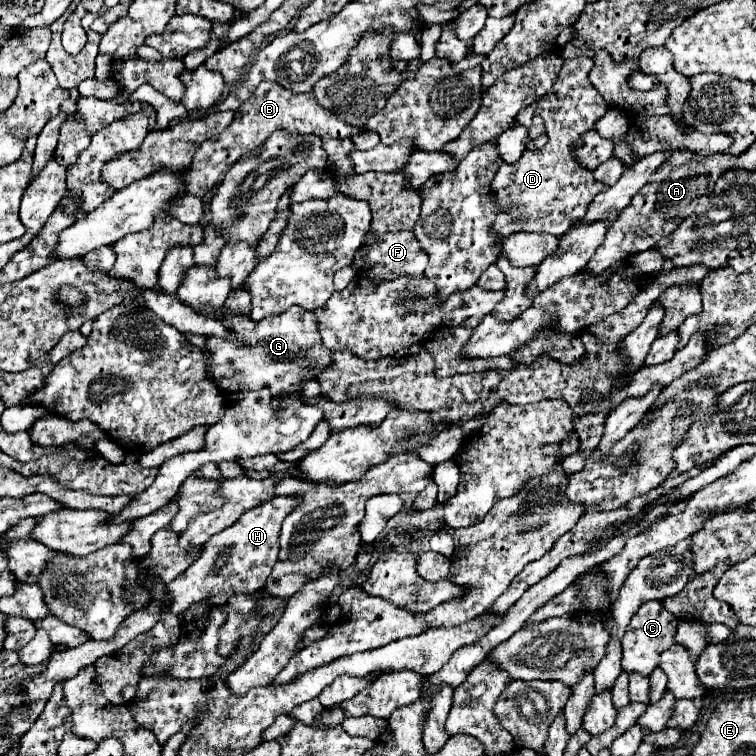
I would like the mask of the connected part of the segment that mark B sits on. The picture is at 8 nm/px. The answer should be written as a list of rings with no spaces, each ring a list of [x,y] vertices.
[[[262,82],[256,92],[240,106],[240,110],[236,110],[232,124],[216,138],[208,138],[200,150],[196,152],[196,158],[192,160],[192,168],[186,170],[186,192],[194,194],[194,196],[204,196],[204,192],[208,192],[210,188],[214,188],[220,178],[222,172],[234,164],[236,160],[240,160],[246,152],[258,150],[262,148],[264,140],[276,132],[276,130],[286,130],[286,132],[294,132],[294,134],[314,134],[318,138],[330,136],[330,138],[352,138],[356,136],[362,128],[344,124],[342,120],[338,120],[336,116],[332,116],[330,112],[326,112],[326,108],[322,108],[312,92],[308,94],[294,94],[288,92],[286,88],[282,88],[276,82]]]

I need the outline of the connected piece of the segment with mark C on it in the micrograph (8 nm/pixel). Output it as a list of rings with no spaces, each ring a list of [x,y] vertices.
[[[648,600],[644,602],[638,612],[632,616],[632,622],[626,628],[626,634],[622,638],[622,670],[624,672],[640,672],[648,676],[656,666],[660,652],[668,650],[674,644],[674,634],[676,634],[678,620],[664,608],[660,600]]]

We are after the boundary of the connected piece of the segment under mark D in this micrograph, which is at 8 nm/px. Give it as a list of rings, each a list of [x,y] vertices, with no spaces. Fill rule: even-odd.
[[[580,56],[566,60],[552,90],[536,100],[534,112],[542,116],[548,134],[548,144],[542,150],[526,150],[516,164],[502,164],[492,180],[492,190],[500,196],[500,216],[496,218],[496,234],[508,236],[512,232],[548,232],[562,236],[572,224],[580,222],[594,200],[596,192],[608,188],[594,178],[594,170],[582,166],[574,158],[576,142],[606,114],[608,104],[592,88],[588,72],[594,60]]]

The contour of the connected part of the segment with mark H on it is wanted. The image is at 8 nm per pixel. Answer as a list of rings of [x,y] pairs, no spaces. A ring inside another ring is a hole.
[[[274,496],[272,500],[266,500],[264,504],[244,512],[244,516],[240,516],[240,520],[224,532],[212,536],[212,540],[206,542],[200,558],[168,584],[168,592],[172,592],[172,612],[180,614],[192,602],[204,600],[204,596],[212,596],[212,602],[220,606],[232,594],[252,594],[256,592],[256,588],[262,588],[272,572],[272,566],[278,562],[280,526],[300,502],[300,496]],[[224,548],[230,548],[228,564],[218,574],[214,574],[212,564]]]

